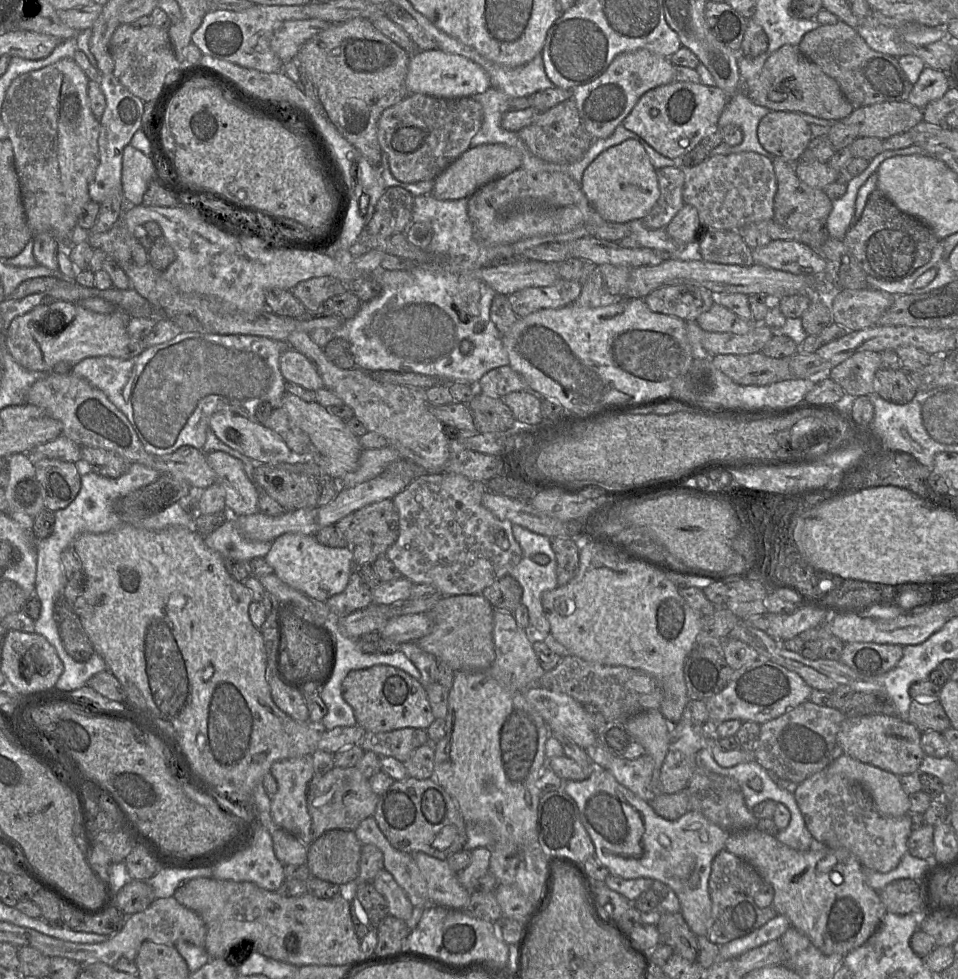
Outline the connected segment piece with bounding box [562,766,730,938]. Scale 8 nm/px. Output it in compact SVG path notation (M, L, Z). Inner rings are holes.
M594 766L588 778L582 781L566 780L562 789L577 804L581 822L589 833L594 846L595 857L614 876L623 879L650 878L659 880L673 889L680 902L680 913L690 930L696 936L707 936L711 924L711 899L709 876L714 857L723 849L730 833L708 821L702 814L688 810L676 820L659 816L650 803L639 798L620 784L608 769Z

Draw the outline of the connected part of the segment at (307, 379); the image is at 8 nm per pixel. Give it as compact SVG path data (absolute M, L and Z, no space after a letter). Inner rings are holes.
M288 348L281 354L280 371L286 382L315 392L324 388L316 367L307 357L293 348Z

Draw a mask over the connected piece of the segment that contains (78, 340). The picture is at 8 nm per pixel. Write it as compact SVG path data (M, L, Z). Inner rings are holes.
M59 300L51 304L40 304L24 315L15 317L6 330L6 346L15 361L32 371L51 372L59 363L77 364L88 357L111 356L130 359L147 348L143 340L132 338L127 331L130 316L120 311L110 314L87 310L78 303Z

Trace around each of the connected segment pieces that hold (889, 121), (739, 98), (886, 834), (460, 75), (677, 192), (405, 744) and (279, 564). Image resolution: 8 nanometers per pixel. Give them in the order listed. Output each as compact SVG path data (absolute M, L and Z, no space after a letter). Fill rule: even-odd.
M885 101L856 108L843 121L858 127L859 136L885 140L907 132L923 120L923 109L905 101Z
M736 92L723 109L718 120L718 127L720 129L728 125L739 127L743 133L742 142L735 146L722 142L710 150L709 157L738 152L756 152L772 161L775 155L762 147L757 136L758 124L769 112L770 109L756 105L742 92Z
M825 768L799 783L794 796L812 837L828 848L851 851L863 867L889 872L898 866L907 851L912 832L910 813L902 817L882 815L865 788L850 778L829 774Z
M440 49L409 54L411 59L405 84L409 94L419 93L437 98L472 97L491 87L487 72L474 61L463 56L445 53Z
M675 165L656 170L660 196L652 210L642 219L648 229L665 228L685 205L683 188L685 177L682 167Z
M402 728L391 732L366 732L359 745L367 752L405 762L420 746L429 742L427 730Z
M282 534L273 541L264 559L280 580L320 602L326 602L330 597L343 592L354 571L352 547L327 547L320 544L314 535Z

